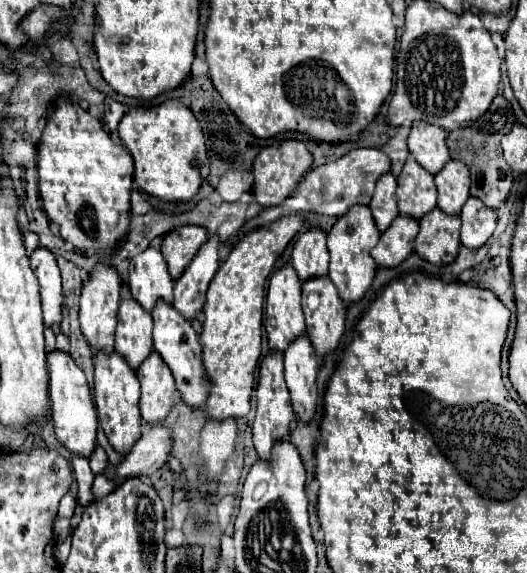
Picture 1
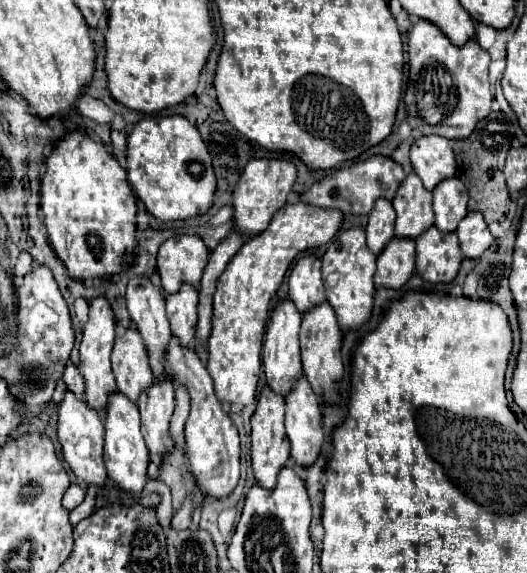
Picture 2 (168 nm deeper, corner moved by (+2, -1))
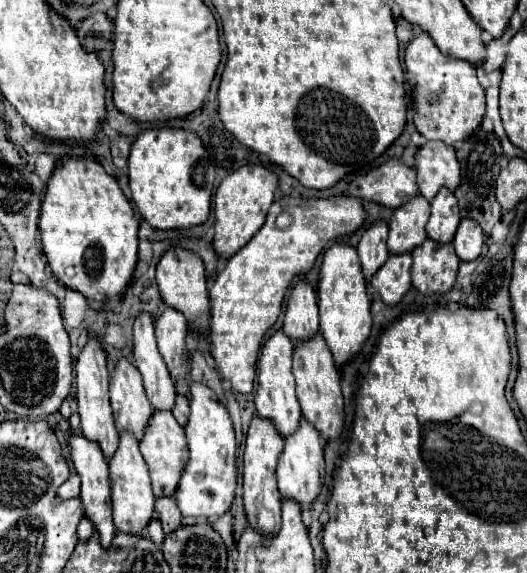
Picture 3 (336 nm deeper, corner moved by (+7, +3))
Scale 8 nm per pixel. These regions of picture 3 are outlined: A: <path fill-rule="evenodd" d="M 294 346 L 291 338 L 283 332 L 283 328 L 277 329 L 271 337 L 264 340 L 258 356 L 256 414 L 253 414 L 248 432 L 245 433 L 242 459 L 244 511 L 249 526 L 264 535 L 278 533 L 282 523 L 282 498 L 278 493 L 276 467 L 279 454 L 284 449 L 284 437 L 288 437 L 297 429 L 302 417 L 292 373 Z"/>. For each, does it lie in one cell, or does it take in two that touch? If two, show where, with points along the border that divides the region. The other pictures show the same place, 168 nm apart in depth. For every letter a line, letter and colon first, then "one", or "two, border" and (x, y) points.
A: two, border (256, 414), (258, 413), (268, 418), (283, 437)

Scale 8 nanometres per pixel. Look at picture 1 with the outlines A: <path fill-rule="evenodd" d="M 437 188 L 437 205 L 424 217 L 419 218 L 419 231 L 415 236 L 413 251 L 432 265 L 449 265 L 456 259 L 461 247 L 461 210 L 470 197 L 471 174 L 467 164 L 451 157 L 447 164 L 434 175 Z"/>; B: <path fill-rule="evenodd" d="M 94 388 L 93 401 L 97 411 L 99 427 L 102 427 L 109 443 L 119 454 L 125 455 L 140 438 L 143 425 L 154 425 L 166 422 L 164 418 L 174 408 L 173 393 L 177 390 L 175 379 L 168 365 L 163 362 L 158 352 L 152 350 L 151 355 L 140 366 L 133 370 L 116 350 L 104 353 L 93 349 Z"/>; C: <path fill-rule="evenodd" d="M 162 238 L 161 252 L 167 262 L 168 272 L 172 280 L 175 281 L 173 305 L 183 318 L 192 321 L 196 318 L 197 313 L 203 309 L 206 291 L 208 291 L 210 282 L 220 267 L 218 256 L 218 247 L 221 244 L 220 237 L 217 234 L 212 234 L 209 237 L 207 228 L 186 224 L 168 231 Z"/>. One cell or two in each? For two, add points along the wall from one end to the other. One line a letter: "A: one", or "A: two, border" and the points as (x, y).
A: two, border (437, 206), (447, 213), (459, 215)
B: two, border (134, 370), (140, 387), (138, 408), (141, 420), (144, 423)
C: two, border (209, 237), (197, 249), (183, 272), (174, 280)

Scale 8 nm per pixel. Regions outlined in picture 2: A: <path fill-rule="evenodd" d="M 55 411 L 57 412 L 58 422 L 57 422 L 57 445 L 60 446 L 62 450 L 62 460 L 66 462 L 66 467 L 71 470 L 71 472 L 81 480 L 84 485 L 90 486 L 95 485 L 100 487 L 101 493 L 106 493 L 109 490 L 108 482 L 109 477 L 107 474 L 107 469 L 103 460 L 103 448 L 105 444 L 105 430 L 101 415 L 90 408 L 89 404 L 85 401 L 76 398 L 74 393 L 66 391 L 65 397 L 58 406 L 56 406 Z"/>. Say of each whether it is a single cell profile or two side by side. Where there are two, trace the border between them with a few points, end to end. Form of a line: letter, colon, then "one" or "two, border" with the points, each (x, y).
A: one

